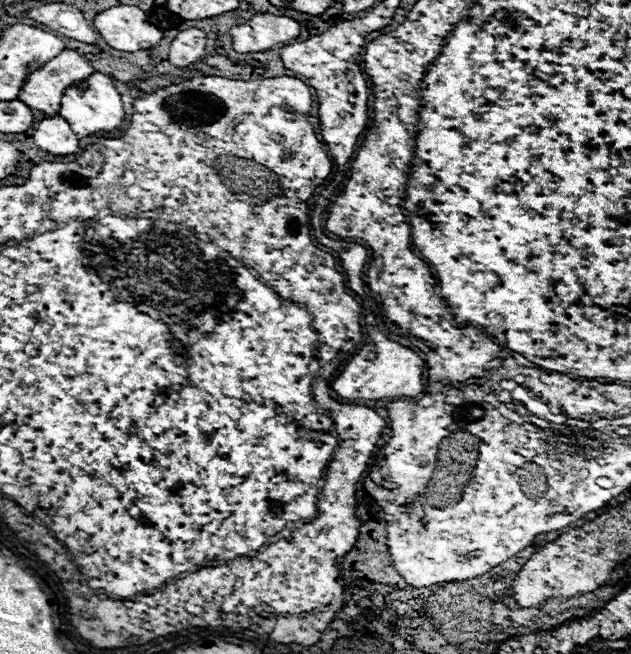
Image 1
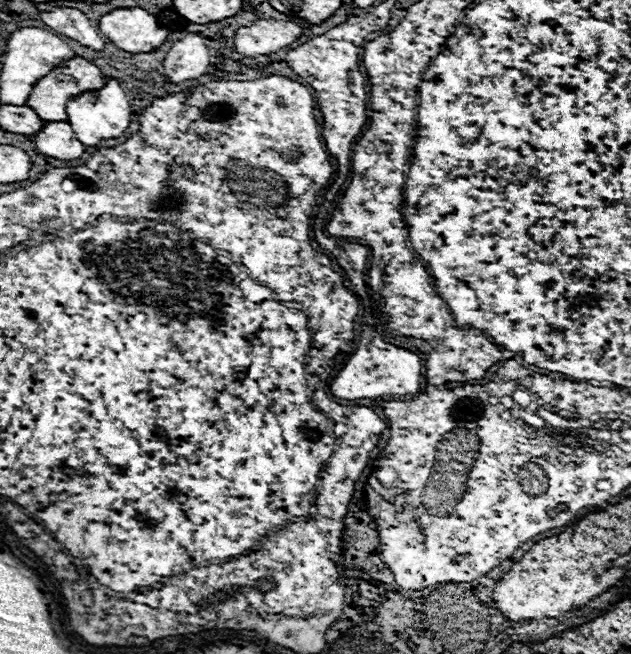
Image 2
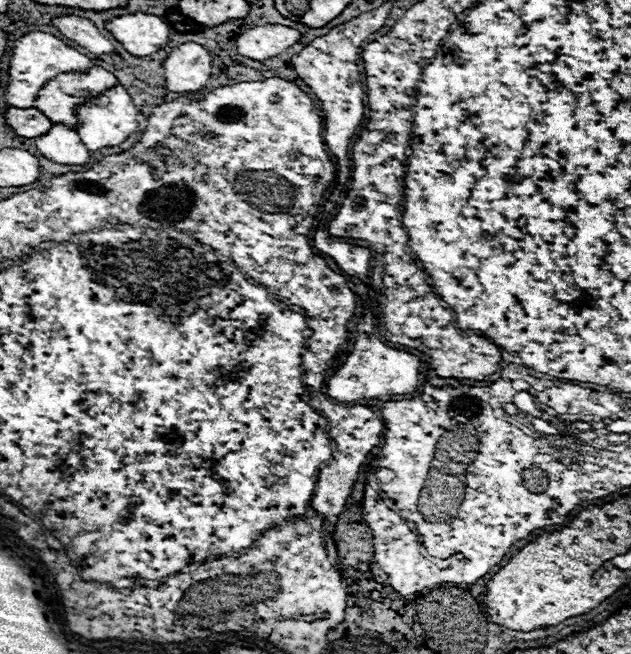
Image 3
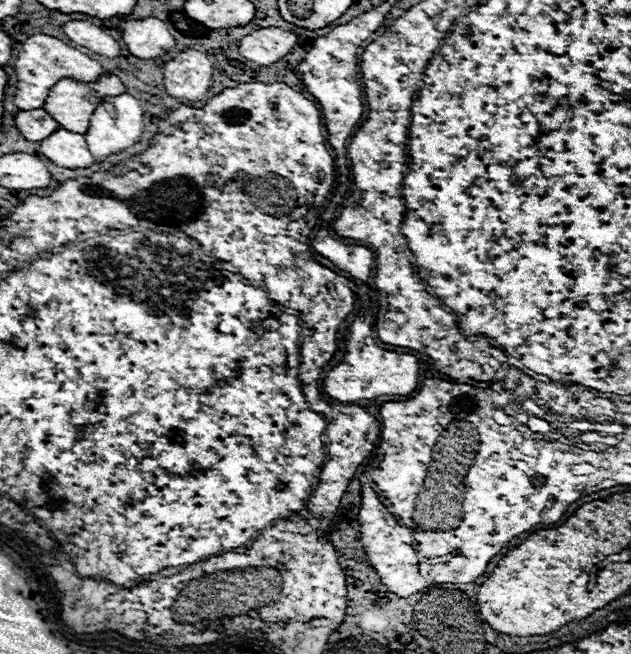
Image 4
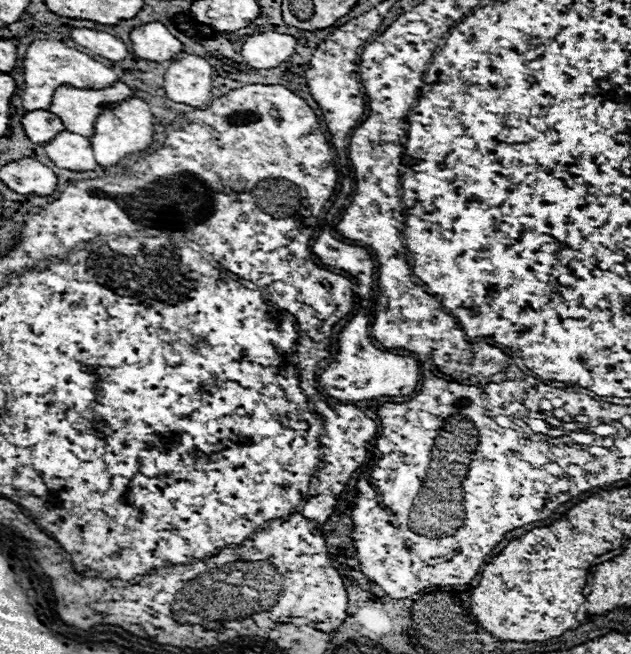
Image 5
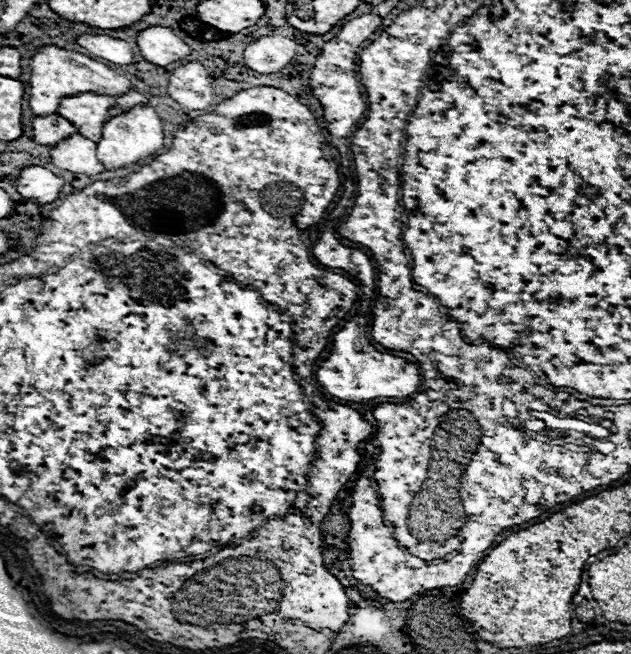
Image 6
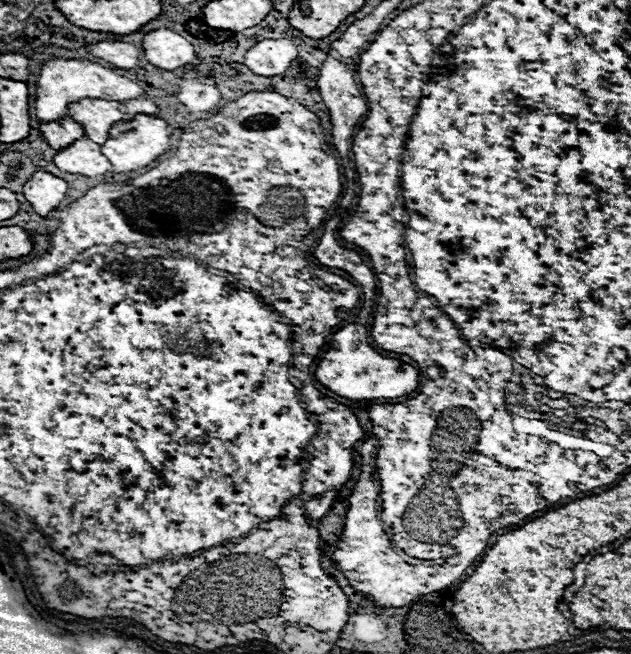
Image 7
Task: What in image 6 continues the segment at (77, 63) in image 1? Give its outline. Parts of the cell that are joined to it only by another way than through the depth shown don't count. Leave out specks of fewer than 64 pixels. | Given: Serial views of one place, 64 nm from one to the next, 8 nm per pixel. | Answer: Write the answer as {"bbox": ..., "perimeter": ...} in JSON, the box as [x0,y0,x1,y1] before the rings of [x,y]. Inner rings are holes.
{"bbox":[60,92,150,142],"perimeter":[[[132,92],[122,98],[80,94],[76,98],[64,98],[64,102],[60,104],[60,116],[68,118],[72,124],[76,124],[84,138],[98,142],[98,140],[102,140],[102,126],[106,120],[114,118],[116,114],[124,114],[138,104],[150,106],[146,96],[140,92]]]}

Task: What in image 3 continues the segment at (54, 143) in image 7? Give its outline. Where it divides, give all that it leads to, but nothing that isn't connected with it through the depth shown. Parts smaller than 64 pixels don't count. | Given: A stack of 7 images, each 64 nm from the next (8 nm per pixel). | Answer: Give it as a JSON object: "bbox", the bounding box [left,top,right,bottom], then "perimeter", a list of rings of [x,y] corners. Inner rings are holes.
{"bbox":[6,108,52,138],"perimeter":[[[8,108],[6,110],[6,122],[14,128],[16,134],[24,138],[38,138],[46,134],[52,128],[52,122],[36,108],[32,110],[20,110],[20,108]]]}

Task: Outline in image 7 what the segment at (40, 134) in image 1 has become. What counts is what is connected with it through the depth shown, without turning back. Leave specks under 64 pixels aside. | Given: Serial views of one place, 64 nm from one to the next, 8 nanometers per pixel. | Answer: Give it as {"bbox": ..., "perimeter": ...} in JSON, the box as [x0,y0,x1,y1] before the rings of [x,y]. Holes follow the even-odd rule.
{"bbox":[54,138,112,178],"perimeter":[[[88,138],[74,142],[72,146],[68,146],[68,150],[60,150],[54,156],[54,164],[62,172],[82,174],[82,176],[88,176],[88,178],[96,178],[96,176],[112,170],[112,164],[100,152],[100,146],[94,144]]]}

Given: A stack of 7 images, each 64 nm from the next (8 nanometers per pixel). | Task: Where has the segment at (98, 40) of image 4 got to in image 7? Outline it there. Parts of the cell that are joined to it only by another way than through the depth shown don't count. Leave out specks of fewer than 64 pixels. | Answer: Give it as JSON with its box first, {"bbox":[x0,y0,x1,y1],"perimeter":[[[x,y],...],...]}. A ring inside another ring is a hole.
{"bbox":[90,42,140,70],"perimeter":[[[126,42],[90,44],[90,54],[94,54],[96,58],[102,58],[104,62],[110,62],[116,68],[122,68],[122,70],[136,68],[138,60],[140,60],[140,56],[130,54],[130,44],[126,44]]]}

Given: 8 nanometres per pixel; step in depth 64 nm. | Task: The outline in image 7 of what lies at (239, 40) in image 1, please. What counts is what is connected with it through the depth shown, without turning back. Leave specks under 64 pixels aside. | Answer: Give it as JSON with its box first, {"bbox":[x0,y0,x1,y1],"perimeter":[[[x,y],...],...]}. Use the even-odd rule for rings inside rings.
{"bbox":[246,40,298,76],"perimeter":[[[262,40],[246,52],[246,66],[256,76],[280,76],[290,68],[290,62],[298,58],[296,46],[290,40]]]}

